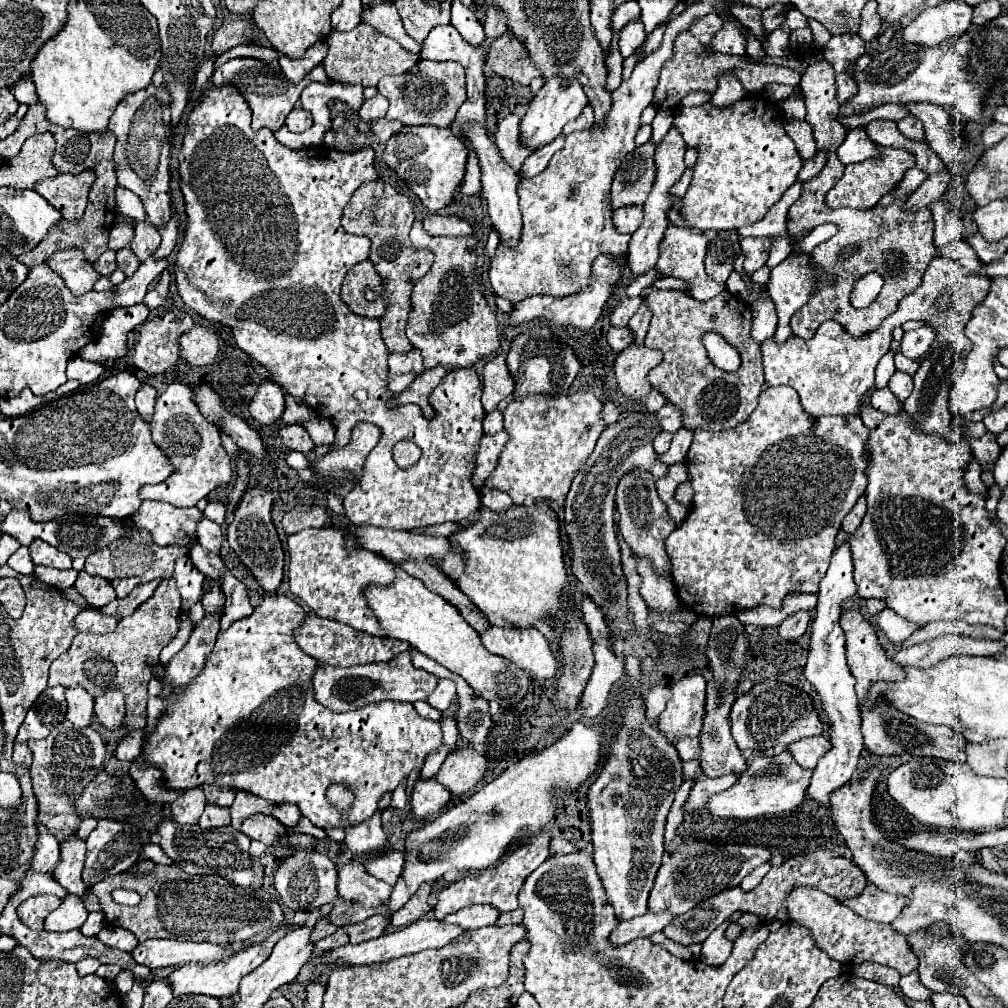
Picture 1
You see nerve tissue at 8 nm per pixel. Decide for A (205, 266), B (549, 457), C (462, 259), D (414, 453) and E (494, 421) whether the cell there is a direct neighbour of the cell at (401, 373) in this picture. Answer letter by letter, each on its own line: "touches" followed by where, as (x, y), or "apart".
A: touches (387, 375)
B: apart
C: touches (421, 354)
D: apart
E: apart

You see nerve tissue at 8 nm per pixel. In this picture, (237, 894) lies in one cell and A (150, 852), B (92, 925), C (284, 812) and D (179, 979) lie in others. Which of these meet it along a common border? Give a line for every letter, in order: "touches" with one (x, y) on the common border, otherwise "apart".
A: touches (164, 864)
B: touches (103, 917)
C: apart
D: touches (277, 930)

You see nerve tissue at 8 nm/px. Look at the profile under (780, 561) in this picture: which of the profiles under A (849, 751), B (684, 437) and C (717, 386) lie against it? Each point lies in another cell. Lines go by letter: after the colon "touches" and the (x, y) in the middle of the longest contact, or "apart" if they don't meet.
A: touches (826, 570)
B: touches (689, 446)
C: touches (734, 426)

